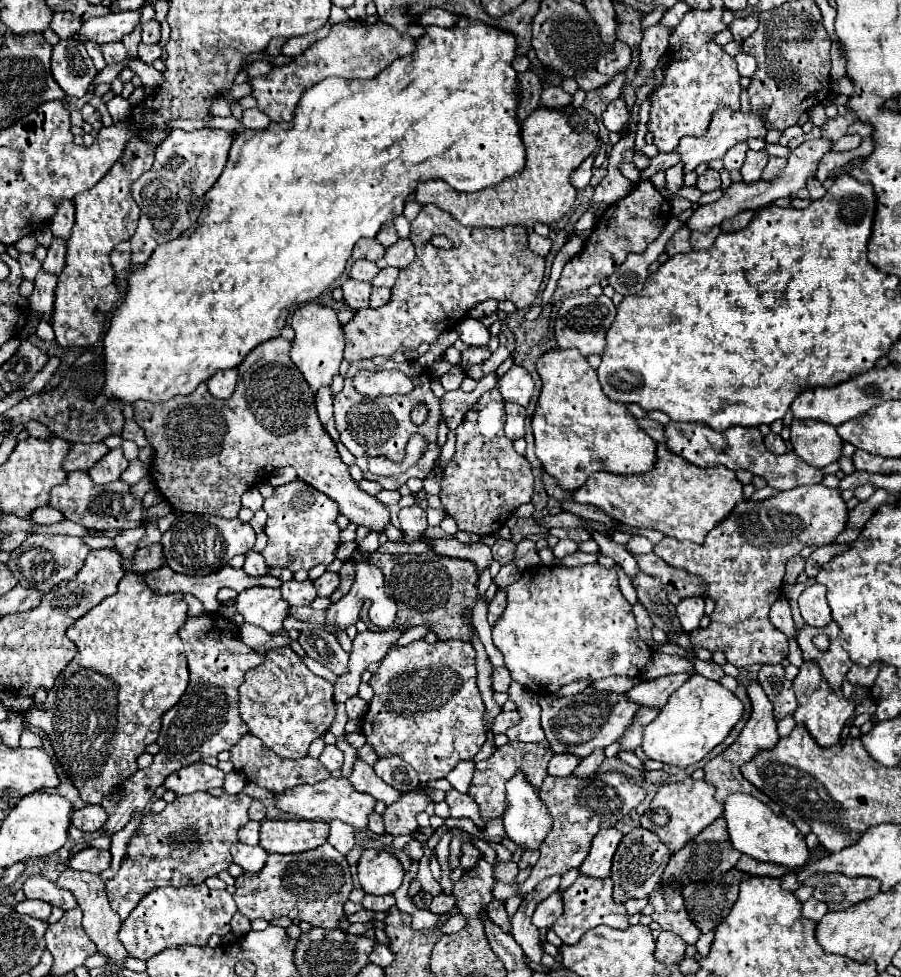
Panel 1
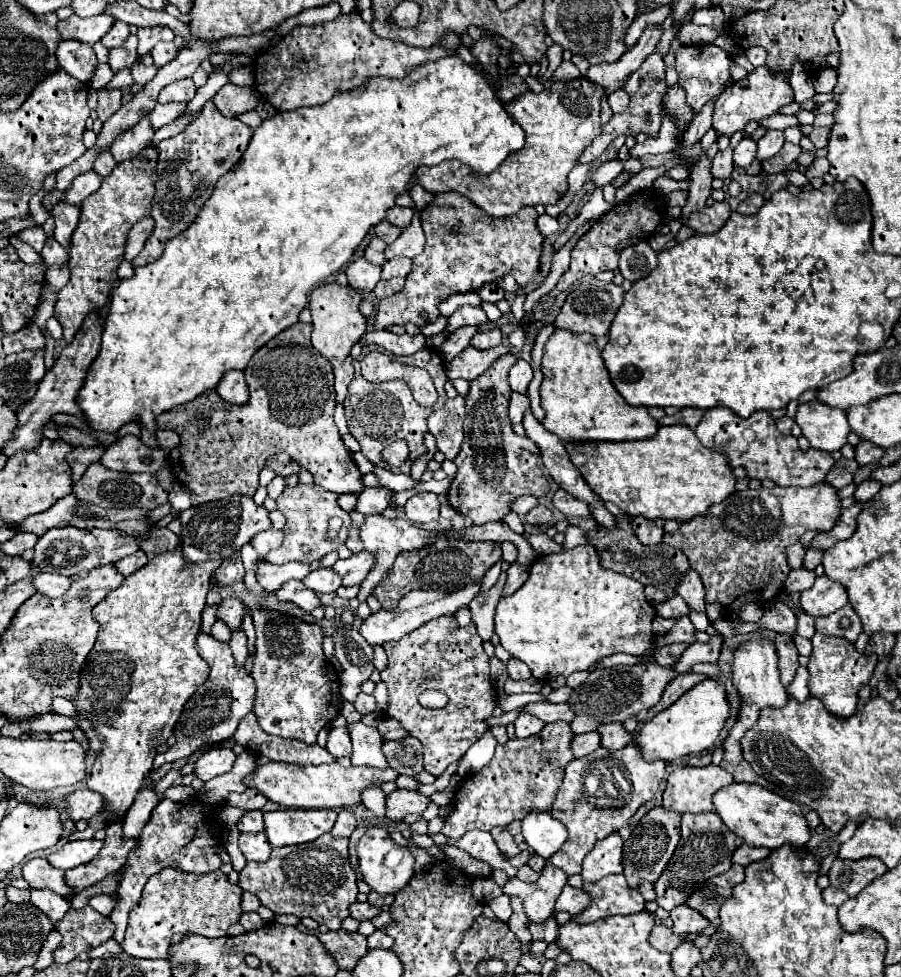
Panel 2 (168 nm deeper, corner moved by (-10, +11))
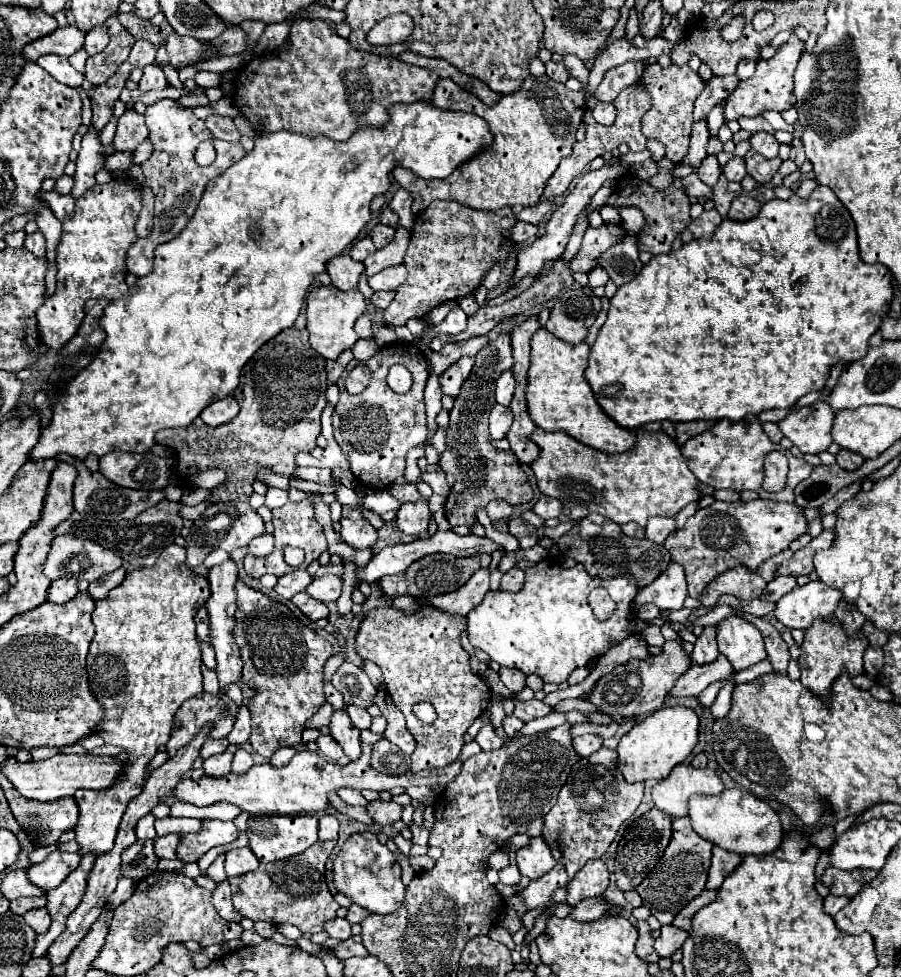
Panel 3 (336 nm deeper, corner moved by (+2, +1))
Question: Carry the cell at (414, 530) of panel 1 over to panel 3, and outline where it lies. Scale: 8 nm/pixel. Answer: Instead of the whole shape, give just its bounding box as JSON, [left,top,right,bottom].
[397,502,429,536]

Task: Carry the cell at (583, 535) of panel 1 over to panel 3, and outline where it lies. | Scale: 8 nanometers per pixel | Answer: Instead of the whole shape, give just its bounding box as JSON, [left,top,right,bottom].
[533,496,563,520]

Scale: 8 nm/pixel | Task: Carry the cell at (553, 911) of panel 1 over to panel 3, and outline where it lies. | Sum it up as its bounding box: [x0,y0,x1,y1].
[569,898,607,922]

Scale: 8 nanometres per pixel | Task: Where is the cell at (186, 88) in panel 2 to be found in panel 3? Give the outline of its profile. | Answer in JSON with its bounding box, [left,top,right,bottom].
[127,98,245,276]

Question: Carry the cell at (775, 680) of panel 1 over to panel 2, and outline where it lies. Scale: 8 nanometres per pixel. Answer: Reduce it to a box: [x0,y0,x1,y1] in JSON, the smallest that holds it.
[775,634,799,686]

